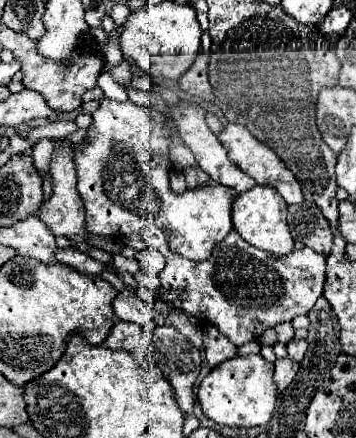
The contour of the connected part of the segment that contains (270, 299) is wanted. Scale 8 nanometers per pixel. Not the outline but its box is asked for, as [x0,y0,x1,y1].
[134,225,325,347]

